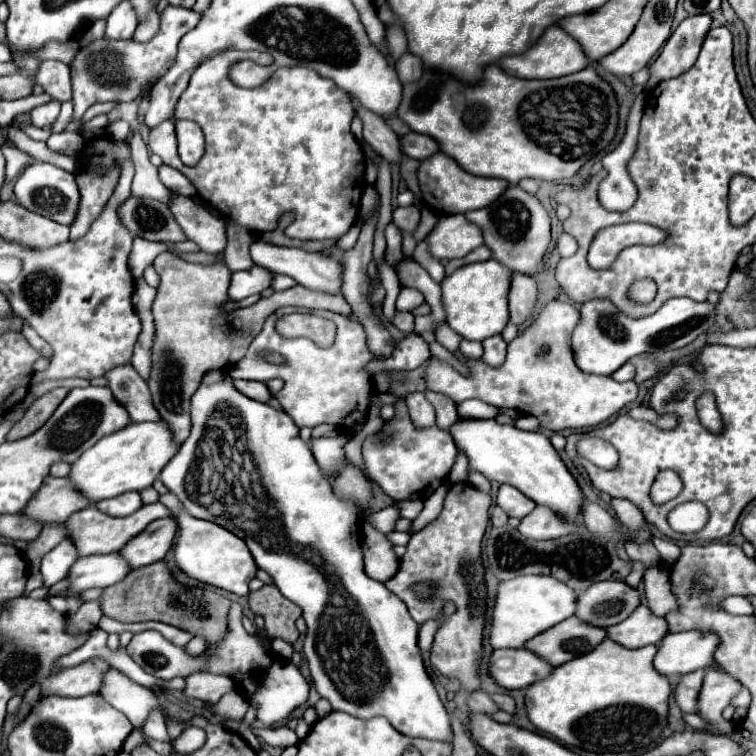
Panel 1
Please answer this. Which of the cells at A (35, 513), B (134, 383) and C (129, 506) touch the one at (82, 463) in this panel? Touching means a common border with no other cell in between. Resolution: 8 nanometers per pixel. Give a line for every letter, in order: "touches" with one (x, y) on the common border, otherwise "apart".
A: touches (76, 491)
B: touches (146, 420)
C: touches (117, 495)

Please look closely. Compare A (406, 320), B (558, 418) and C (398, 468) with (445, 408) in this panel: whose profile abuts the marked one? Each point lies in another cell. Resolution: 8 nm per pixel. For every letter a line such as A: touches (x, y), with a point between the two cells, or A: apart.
A: apart
B: touches (444, 395)
C: touches (441, 428)

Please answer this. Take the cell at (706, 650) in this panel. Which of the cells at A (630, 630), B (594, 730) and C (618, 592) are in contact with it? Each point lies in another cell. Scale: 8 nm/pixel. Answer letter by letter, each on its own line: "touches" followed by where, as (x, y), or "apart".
A: touches (662, 637)
B: touches (655, 668)
C: apart

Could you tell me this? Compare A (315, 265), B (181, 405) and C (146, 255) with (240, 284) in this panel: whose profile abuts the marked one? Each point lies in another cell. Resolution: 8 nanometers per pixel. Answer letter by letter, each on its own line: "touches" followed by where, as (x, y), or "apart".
A: touches (263, 267)
B: touches (228, 287)
C: apart

